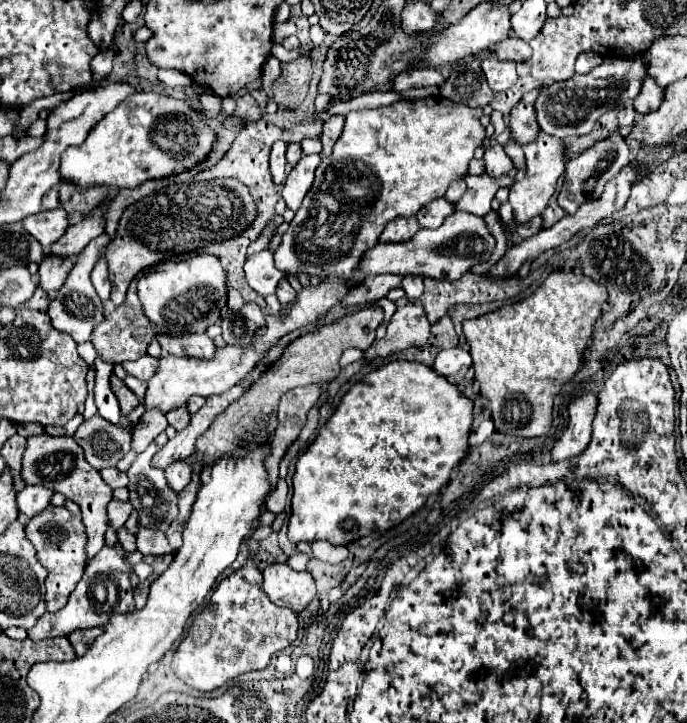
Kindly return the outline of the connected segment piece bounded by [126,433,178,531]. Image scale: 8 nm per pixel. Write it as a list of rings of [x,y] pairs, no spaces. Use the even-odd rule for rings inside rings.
[[[160,433],[146,451],[138,453],[138,457],[134,459],[134,463],[128,467],[126,475],[128,475],[128,491],[130,491],[130,503],[134,505],[134,509],[138,511],[138,521],[142,527],[146,529],[158,529],[158,531],[166,531],[170,527],[170,523],[178,517],[178,493],[166,483],[164,477],[146,477],[152,475],[152,457],[156,451],[162,449],[162,445],[168,441],[166,433]]]

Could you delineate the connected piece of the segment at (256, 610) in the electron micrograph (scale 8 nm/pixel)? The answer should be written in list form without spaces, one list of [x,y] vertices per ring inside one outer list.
[[[250,551],[250,557],[242,569],[234,571],[232,575],[228,575],[224,581],[218,583],[208,605],[194,617],[194,623],[190,625],[188,635],[184,637],[184,641],[178,645],[178,649],[174,653],[172,669],[192,689],[214,691],[236,675],[264,669],[276,651],[290,647],[296,639],[296,633],[298,633],[296,613],[288,611],[286,607],[276,607],[272,601],[266,599],[266,593],[260,589],[262,573],[254,565],[252,557],[254,557],[254,551]]]

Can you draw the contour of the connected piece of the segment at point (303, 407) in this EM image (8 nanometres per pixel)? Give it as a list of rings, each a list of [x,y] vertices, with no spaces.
[[[320,385],[296,387],[282,395],[278,407],[278,427],[272,441],[272,453],[266,459],[272,489],[276,487],[280,459],[284,457],[286,449],[294,443],[294,439],[298,439],[300,429],[306,425],[306,413],[310,411],[310,407],[318,403],[318,397],[320,397]]]

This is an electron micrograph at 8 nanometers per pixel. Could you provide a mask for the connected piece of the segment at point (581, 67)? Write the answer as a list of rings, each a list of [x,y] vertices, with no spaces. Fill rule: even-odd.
[[[592,51],[580,54],[575,63],[575,72],[584,74],[590,72],[594,67],[600,65],[603,61],[602,55]]]

